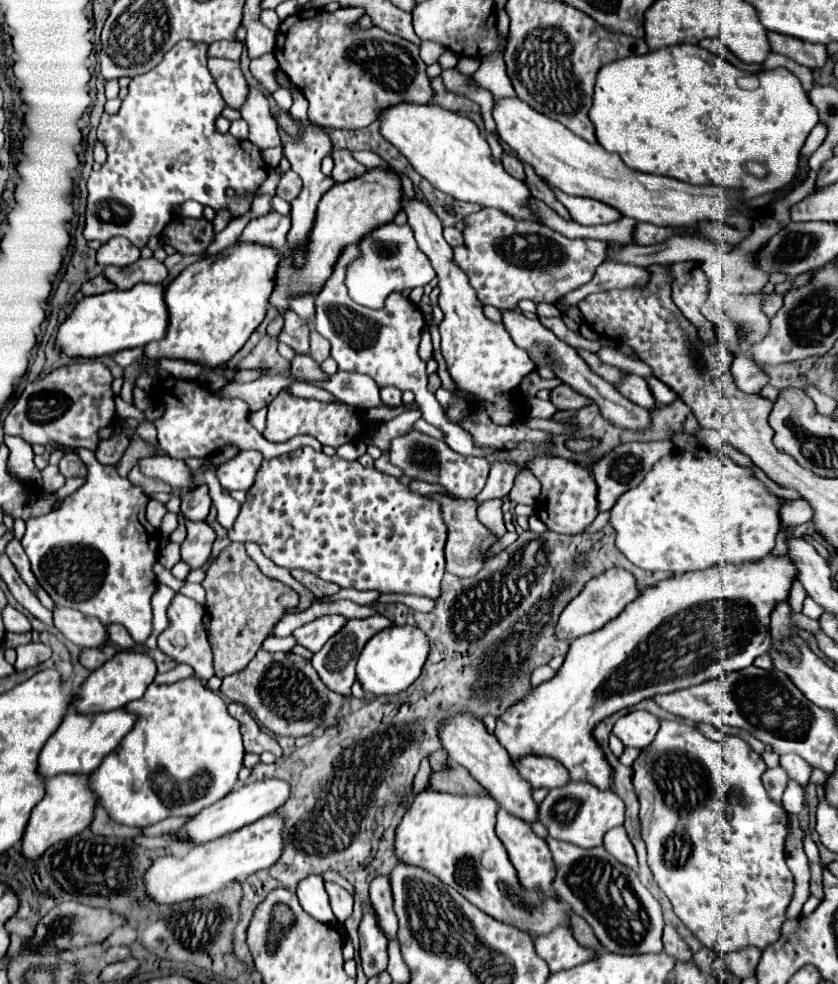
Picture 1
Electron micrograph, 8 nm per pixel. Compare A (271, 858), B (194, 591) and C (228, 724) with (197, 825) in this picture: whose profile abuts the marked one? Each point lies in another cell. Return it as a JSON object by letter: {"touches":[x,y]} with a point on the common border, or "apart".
{"A":{"touches":[235,830]},"B":"apart","C":{"touches":[216,801]}}

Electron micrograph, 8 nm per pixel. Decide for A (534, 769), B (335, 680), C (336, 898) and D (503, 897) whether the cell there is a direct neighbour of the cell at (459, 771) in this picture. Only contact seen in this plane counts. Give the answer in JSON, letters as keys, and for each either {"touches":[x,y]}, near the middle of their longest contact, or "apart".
{"A":"apart","B":"apart","C":"apart","D":{"touches":[455,793]}}

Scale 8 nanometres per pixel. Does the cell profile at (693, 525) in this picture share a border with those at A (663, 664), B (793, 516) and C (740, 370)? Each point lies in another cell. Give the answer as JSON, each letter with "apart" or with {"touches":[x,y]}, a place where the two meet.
{"A":{"touches":[723,562]},"B":{"touches":[781,518]},"C":"apart"}

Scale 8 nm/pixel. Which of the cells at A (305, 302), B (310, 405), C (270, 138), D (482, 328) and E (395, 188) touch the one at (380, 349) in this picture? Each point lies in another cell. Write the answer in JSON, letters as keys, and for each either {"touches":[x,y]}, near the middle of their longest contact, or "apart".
{"A":{"touches":[314,308]},"B":"apart","C":"apart","D":{"touches":[473,442]},"E":{"touches":[334,263]}}

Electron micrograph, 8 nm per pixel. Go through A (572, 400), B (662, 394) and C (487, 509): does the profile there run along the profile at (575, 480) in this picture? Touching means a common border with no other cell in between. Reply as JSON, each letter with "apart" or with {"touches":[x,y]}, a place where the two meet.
{"A":"apart","B":"apart","C":"apart"}

